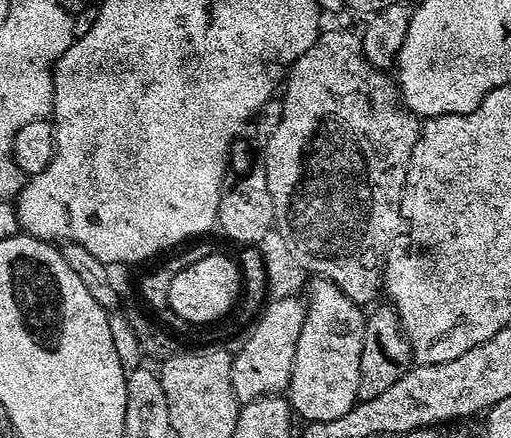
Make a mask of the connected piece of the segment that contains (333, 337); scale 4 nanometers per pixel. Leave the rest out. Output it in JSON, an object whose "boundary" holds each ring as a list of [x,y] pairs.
{"boundary":[[[318,278],[310,281],[305,296],[305,322],[293,358],[291,380],[285,389],[291,411],[303,422],[333,422],[359,400],[361,382],[361,346],[365,342],[367,318],[364,309],[355,304],[333,282]]]}

